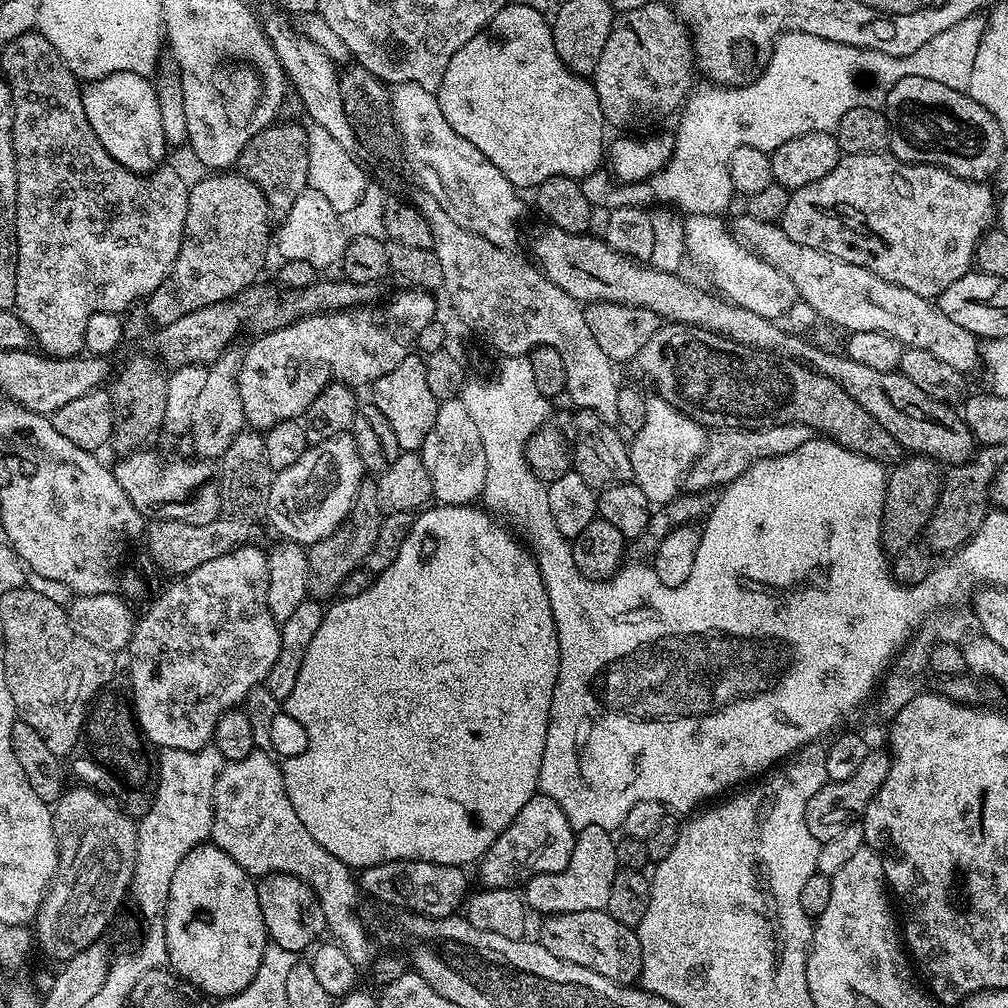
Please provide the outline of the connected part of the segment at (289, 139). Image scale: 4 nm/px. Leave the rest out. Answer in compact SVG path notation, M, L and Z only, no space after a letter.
M277 122L268 128L263 128L242 150L236 159L235 171L245 176L250 182L262 190L268 203L268 210L273 221L279 222L290 214L290 206L298 202L298 194L309 187L308 183L308 146L303 131L291 128L288 124Z

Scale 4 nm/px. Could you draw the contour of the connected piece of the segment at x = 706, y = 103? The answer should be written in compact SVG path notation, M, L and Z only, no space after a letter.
M980 14L962 18L962 22L950 26L950 30L934 34L934 38L926 42L923 50L909 56L887 56L885 52L839 44L814 32L782 32L772 45L768 63L751 82L739 86L708 86L712 88L706 89L705 92L697 91L683 105L684 117L680 120L680 133L675 133L674 136L672 157L659 174L634 184L615 184L607 171L597 170L591 176L580 180L582 194L586 194L586 198L596 210L647 209L649 206L660 205L671 206L688 216L713 215L720 210L716 208L726 207L732 196L734 197L728 163L730 154L734 154L738 146L754 146L770 154L775 148L782 146L782 142L790 142L790 138L798 138L807 132L832 132L842 114L846 114L846 110L854 110L854 106L875 108L883 105L894 82L902 82L902 78L907 76L930 78L934 82L942 82L942 86L950 86L950 90L967 92L985 23L985 17Z

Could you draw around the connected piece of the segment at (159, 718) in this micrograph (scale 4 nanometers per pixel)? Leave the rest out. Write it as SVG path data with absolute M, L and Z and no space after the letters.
M245 544L238 548L232 548L218 558L210 558L210 562L202 562L202 566L198 566L198 570L190 570L184 576L173 579L171 582L173 584L145 610L144 617L141 620L139 617L132 629L132 642L126 649L127 655L132 655L133 697L131 696L131 699L134 701L134 715L139 723L140 731L157 749L173 748L174 750L197 752L213 743L212 735L222 717L230 711L239 709L247 700L250 690L261 687L267 681L270 666L274 666L274 658L278 658L280 625L270 614L266 602L268 552L265 549L260 549L260 546L256 544Z

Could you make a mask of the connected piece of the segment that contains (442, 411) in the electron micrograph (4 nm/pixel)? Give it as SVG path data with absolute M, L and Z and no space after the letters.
M459 398L445 400L440 404L438 414L434 418L434 426L430 434L426 434L426 442L420 447L418 453L426 466L426 474L430 474L432 483L432 495L440 504L462 504L471 505L472 500L481 495L486 482L486 450L482 450L482 437L478 435L478 426L474 426L470 418L470 410Z

